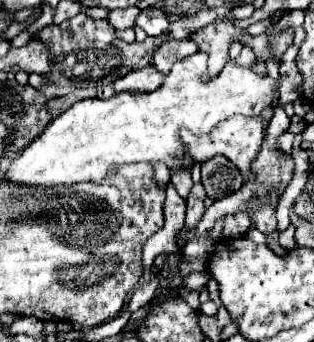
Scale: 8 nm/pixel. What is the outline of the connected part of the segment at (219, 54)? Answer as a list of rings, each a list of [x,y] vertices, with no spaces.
[[[216,19],[190,35],[190,39],[198,45],[198,51],[208,55],[208,79],[218,75],[228,63],[228,47],[236,41],[238,33],[246,33],[246,29],[238,29],[228,21]]]

